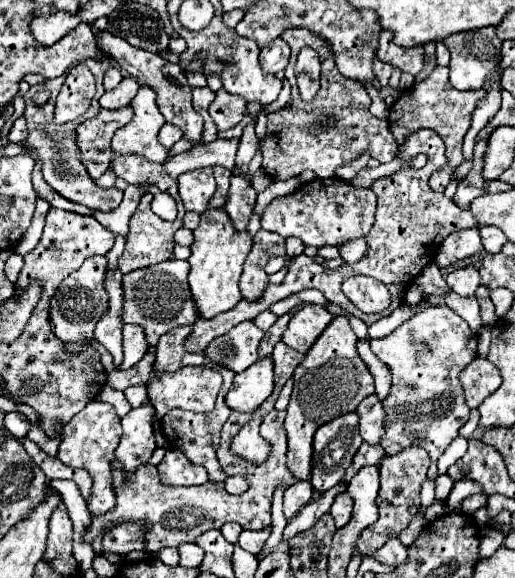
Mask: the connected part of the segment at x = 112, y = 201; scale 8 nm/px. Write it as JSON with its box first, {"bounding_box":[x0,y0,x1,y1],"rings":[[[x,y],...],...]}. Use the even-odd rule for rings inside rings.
{"bounding_box":[24,70,122,211],"rings":[[[68,70],[64,75],[57,77],[56,79],[46,80],[41,85],[34,85],[28,89],[28,93],[24,93],[24,101],[26,101],[26,113],[24,113],[24,119],[26,119],[26,125],[30,129],[30,135],[28,135],[28,145],[36,151],[36,155],[40,157],[42,161],[42,173],[44,173],[44,181],[58,193],[62,195],[64,199],[72,201],[72,203],[80,203],[80,205],[86,205],[90,209],[98,209],[98,211],[112,211],[116,209],[120,203],[122,203],[122,191],[118,189],[100,189],[96,187],[94,179],[88,177],[88,173],[84,171],[82,163],[80,163],[80,157],[78,157],[78,151],[76,151],[76,141],[74,141],[74,131],[76,131],[76,123],[82,123],[82,119],[78,121],[72,121],[72,123],[64,123],[64,125],[56,125],[53,117],[53,105],[56,102],[61,87],[68,75]],[[40,89],[47,89],[51,91],[50,101],[48,105],[44,107],[36,107],[32,103],[32,95],[38,93]]]}

